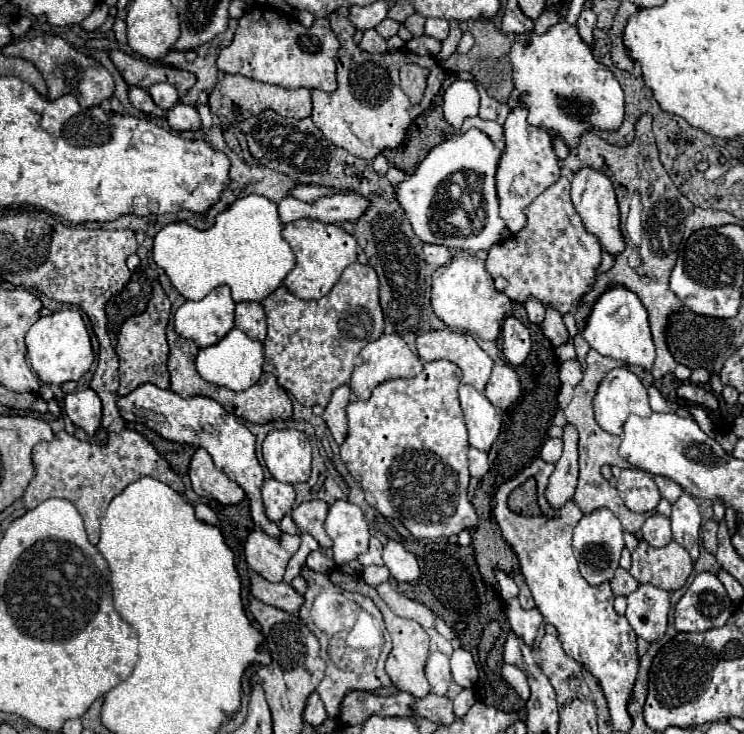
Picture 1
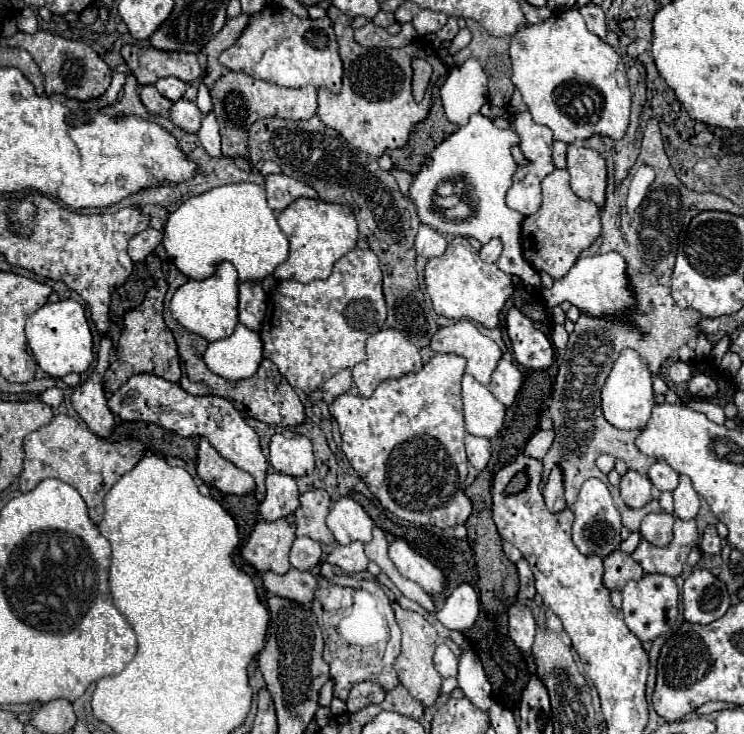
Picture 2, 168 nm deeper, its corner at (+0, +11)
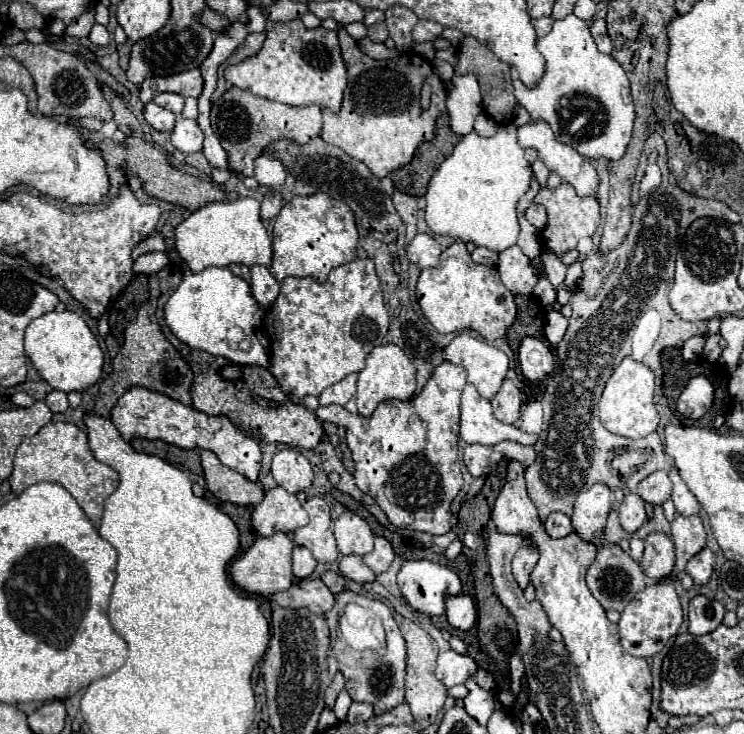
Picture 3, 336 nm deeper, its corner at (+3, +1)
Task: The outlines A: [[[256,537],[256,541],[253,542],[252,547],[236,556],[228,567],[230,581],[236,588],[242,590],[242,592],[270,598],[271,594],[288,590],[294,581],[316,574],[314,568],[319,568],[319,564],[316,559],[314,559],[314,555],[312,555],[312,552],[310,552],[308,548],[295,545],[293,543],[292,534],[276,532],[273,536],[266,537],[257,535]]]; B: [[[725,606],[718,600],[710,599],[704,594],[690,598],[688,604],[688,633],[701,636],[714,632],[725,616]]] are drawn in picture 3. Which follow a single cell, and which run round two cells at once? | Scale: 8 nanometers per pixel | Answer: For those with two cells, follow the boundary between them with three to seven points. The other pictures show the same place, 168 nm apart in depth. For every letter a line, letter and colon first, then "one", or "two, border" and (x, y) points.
A: two, border (295, 545), (291, 552), (291, 572), (296, 579)
B: one

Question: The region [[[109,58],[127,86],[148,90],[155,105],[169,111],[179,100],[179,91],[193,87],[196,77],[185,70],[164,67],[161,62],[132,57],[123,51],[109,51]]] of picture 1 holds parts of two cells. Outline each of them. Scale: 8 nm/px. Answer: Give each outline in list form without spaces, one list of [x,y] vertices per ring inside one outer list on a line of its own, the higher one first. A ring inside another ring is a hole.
[[[109,51],[109,58],[119,70],[127,86],[149,90],[155,83],[169,83],[179,91],[193,87],[196,77],[185,70],[164,67],[161,62],[132,57],[123,51]]]
[[[155,83],[149,87],[148,93],[155,105],[162,111],[169,111],[179,100],[179,93],[169,83]]]

